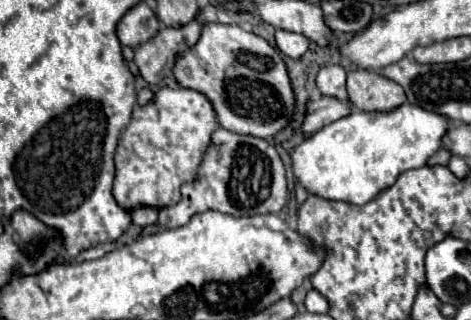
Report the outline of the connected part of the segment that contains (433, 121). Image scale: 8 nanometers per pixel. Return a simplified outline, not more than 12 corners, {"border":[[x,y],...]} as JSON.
{"border":[[351,111],[291,151],[309,195],[369,203],[441,147],[447,117]]}

